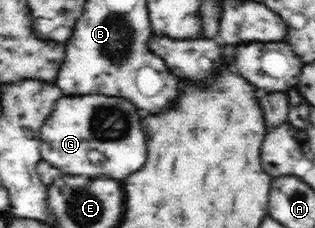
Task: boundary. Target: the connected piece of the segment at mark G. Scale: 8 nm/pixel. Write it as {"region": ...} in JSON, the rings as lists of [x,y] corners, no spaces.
{"region":[[[64,95],[60,97],[44,126],[41,126],[41,157],[65,175],[88,176],[91,179],[108,177],[121,181],[127,175],[139,171],[147,159],[147,137],[139,127],[137,111],[136,105],[121,97]]]}

